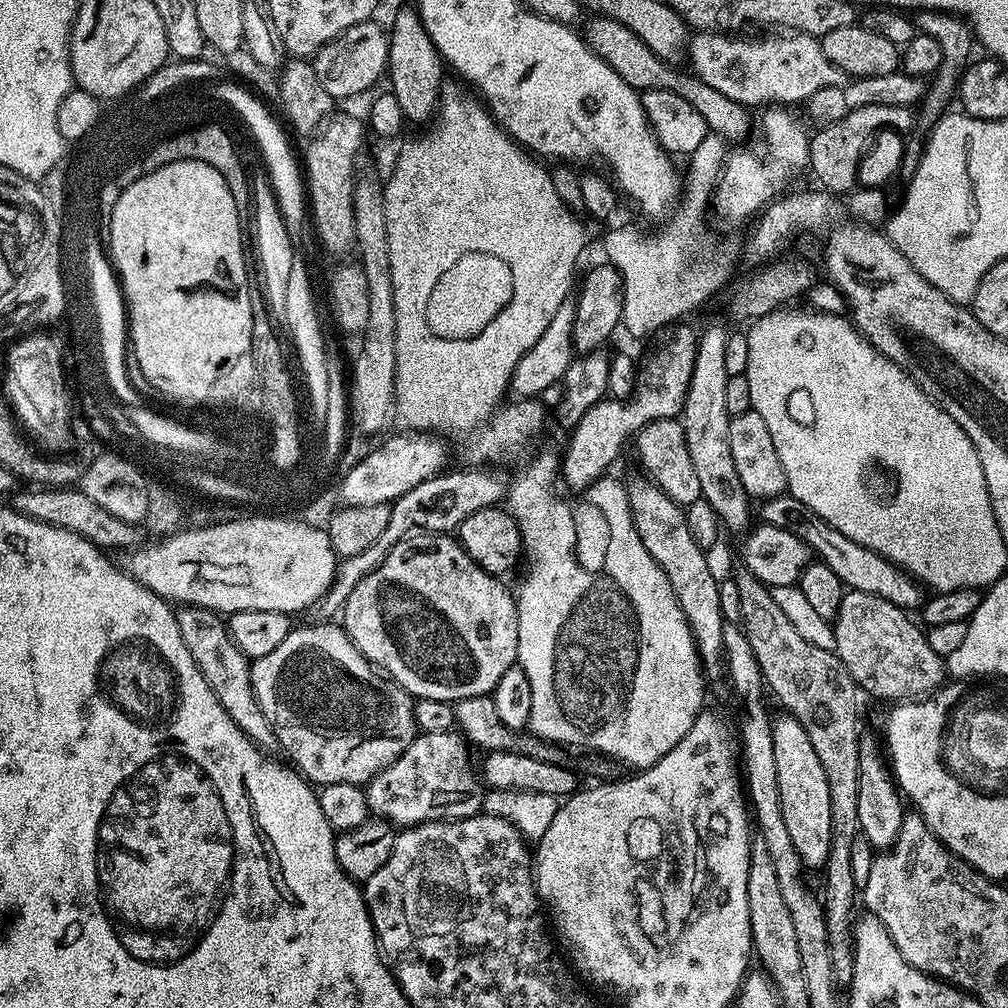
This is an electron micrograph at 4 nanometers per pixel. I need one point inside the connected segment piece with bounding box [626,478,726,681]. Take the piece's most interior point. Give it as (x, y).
(660, 522)

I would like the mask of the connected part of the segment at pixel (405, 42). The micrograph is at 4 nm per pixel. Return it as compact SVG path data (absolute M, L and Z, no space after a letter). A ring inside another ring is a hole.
M415 11L400 12L392 20L392 28L388 32L388 70L390 91L398 98L398 106L402 106L405 121L411 124L427 125L437 115L438 105L442 99L440 87L444 84L446 65L439 52L420 24L420 17Z

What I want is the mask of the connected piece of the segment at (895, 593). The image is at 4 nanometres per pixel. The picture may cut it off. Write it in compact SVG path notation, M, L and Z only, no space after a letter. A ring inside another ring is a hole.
M790 494L763 501L759 505L758 516L763 523L786 529L797 536L821 563L830 567L849 591L874 594L880 600L895 604L900 610L914 610L919 607L922 596L919 596L917 585L907 573L901 572L877 552L834 530L820 516L814 514L804 503L798 502Z

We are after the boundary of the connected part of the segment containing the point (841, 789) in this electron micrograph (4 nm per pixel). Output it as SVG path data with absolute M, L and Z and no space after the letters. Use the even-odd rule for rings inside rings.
M742 566L737 567L734 579L738 586L738 599L742 602L742 614L740 624L744 634L750 642L750 650L760 667L763 681L767 691L781 704L784 709L806 732L810 739L810 746L818 756L818 762L822 765L823 773L826 774L827 790L830 792L830 850L825 855L824 867L824 896L822 895L822 907L824 910L824 921L827 922L828 945L831 948L831 966L835 980L839 985L846 986L852 981L854 948L852 945L852 908L854 896L858 894L852 880L850 870L850 851L852 844L859 837L860 823L858 822L858 774L860 773L860 752L858 734L858 706L856 704L857 685L854 684L852 676L845 670L844 664L838 655L833 652L811 647L808 642L797 631L794 624L782 610L778 610L778 602L774 602L771 591L750 574Z

